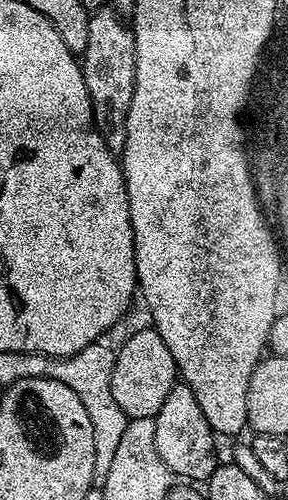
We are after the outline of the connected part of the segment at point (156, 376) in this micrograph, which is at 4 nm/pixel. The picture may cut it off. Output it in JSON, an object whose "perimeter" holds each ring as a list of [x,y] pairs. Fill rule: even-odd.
{"perimeter":[[[155,329],[137,331],[122,341],[116,348],[115,365],[111,369],[111,394],[119,409],[129,419],[151,419],[163,409],[163,401],[167,401],[167,393],[178,386],[179,376],[175,357],[171,357],[171,349],[163,337]]]}

